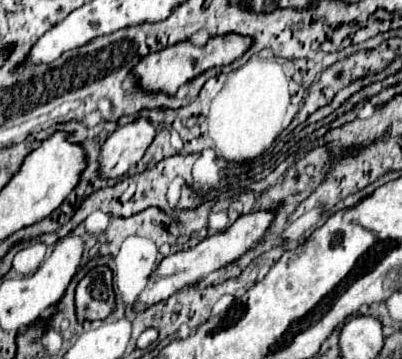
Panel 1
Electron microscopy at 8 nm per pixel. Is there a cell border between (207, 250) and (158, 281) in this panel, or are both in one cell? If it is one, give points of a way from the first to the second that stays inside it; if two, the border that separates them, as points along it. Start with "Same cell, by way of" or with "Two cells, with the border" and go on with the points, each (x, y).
Same cell, by way of (182, 277)

